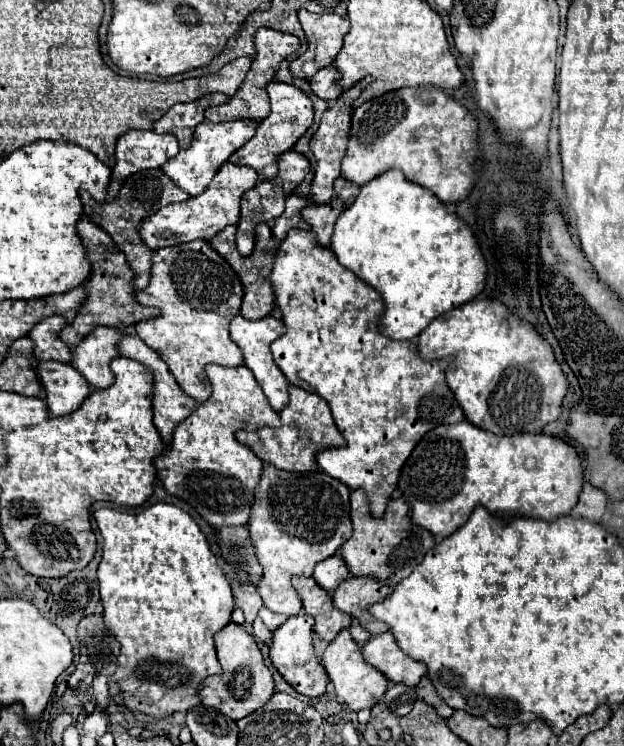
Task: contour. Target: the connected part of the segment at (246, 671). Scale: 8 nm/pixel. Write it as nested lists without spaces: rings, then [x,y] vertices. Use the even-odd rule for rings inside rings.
[[[231,621],[221,631],[217,631],[215,647],[217,647],[217,659],[223,667],[223,673],[207,677],[201,683],[199,699],[203,705],[211,705],[211,707],[223,711],[223,715],[227,715],[233,721],[243,719],[251,711],[263,707],[267,703],[267,699],[271,697],[271,693],[275,691],[271,671],[263,663],[263,655],[257,647],[255,639],[247,633],[247,629],[243,625],[237,625]]]

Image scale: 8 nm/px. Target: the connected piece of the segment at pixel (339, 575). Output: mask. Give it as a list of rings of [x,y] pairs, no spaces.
[[[333,555],[333,557],[317,563],[315,571],[313,571],[313,579],[327,593],[335,591],[337,585],[347,577],[349,577],[349,571],[347,571],[347,567],[345,567],[345,563],[343,563],[343,559],[339,555]]]

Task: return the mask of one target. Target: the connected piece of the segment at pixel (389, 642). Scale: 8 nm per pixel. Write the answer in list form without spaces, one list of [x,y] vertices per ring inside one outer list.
[[[389,631],[371,637],[363,645],[361,653],[365,663],[381,671],[391,683],[407,683],[407,687],[415,687],[427,673],[423,663],[413,661],[397,647],[395,637],[389,635]]]

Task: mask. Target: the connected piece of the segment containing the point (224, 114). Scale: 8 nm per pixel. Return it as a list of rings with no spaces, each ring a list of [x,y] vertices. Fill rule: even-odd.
[[[261,27],[261,29],[255,31],[253,43],[255,43],[255,57],[253,57],[251,69],[247,71],[243,83],[239,85],[239,91],[233,97],[229,97],[227,103],[223,103],[219,107],[209,107],[207,115],[205,115],[207,121],[213,121],[213,123],[229,121],[229,119],[255,119],[255,121],[261,121],[269,113],[269,99],[267,99],[265,85],[269,81],[273,81],[277,65],[299,47],[299,39],[295,35],[287,35],[287,33],[281,33],[281,31],[275,31],[275,29]]]

